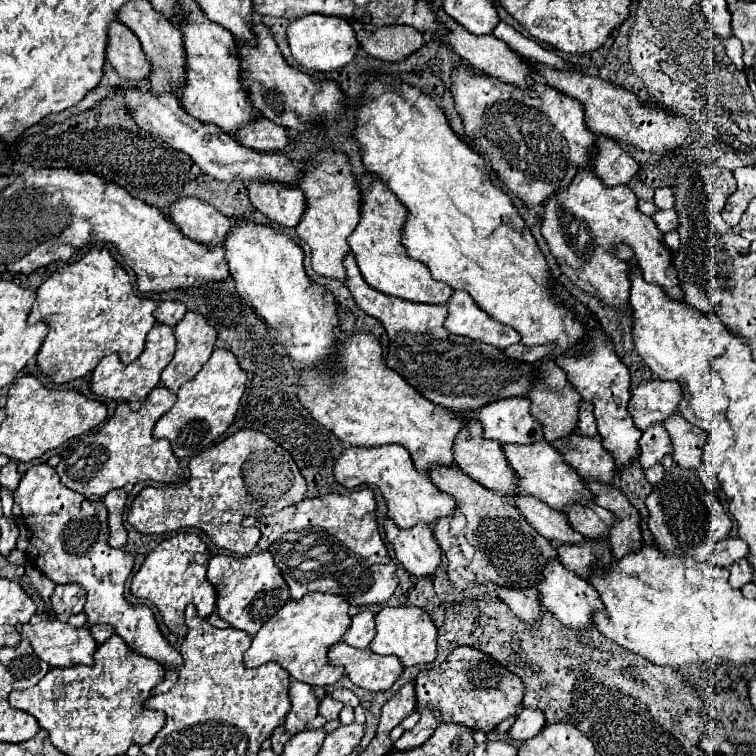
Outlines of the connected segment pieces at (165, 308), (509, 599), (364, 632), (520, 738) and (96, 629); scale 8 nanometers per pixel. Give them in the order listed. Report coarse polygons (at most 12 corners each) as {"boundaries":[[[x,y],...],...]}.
{"boundaries":[[[165,300],[155,310],[157,322],[175,326],[187,312],[185,304]],[[497,588],[523,622],[537,622],[543,604],[537,588]],[[371,610],[355,614],[343,640],[369,648],[375,638]],[[523,708],[509,738],[525,742],[539,734],[543,712]],[[109,624],[91,626],[97,644],[107,642],[115,634]]]}

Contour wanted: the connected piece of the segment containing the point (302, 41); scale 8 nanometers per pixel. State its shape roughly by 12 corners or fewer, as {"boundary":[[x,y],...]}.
{"boundary":[[339,16],[293,20],[287,40],[295,62],[333,72],[361,48]]}

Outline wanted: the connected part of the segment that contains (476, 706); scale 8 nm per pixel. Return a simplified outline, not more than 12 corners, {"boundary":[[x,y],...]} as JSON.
{"boundary":[[459,646],[415,678],[421,720],[393,744],[423,746],[439,712],[491,732],[525,686],[489,654]]}

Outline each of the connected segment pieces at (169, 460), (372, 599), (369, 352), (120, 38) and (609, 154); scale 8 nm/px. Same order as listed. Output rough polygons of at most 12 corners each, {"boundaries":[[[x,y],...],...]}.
{"boundaries":[[[177,394],[121,402],[59,448],[67,488],[101,500],[145,480],[185,482],[155,422]],[[371,488],[259,520],[293,600],[385,604],[395,562]],[[373,334],[301,372],[299,398],[345,446],[401,444],[453,466],[467,426],[385,366]],[[123,22],[109,28],[107,60],[123,80],[143,80],[151,62]],[[597,138],[593,172],[625,186],[639,164],[611,138]]]}

